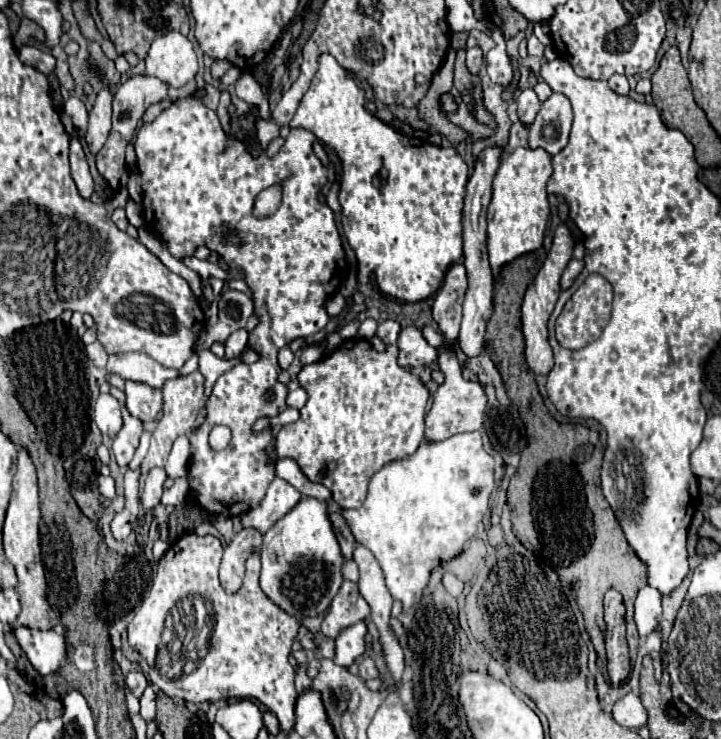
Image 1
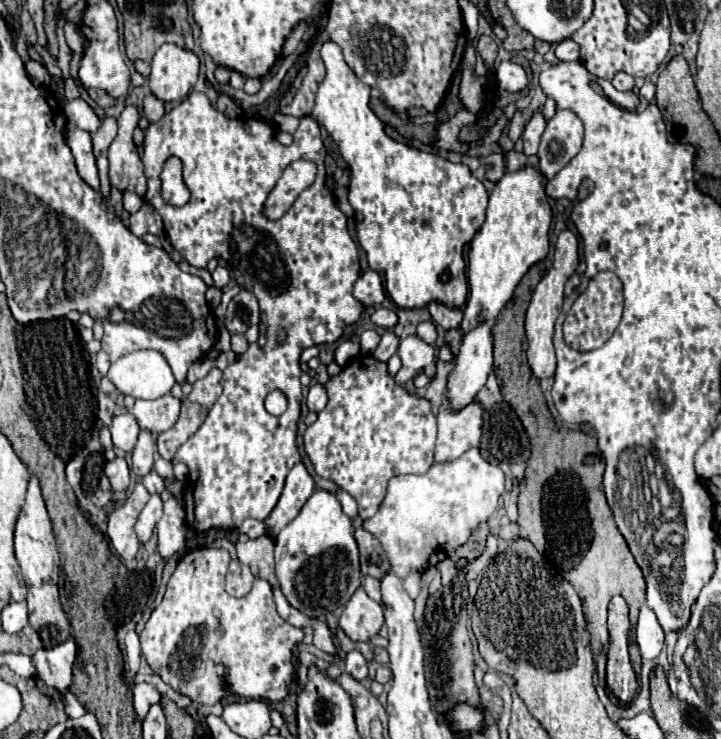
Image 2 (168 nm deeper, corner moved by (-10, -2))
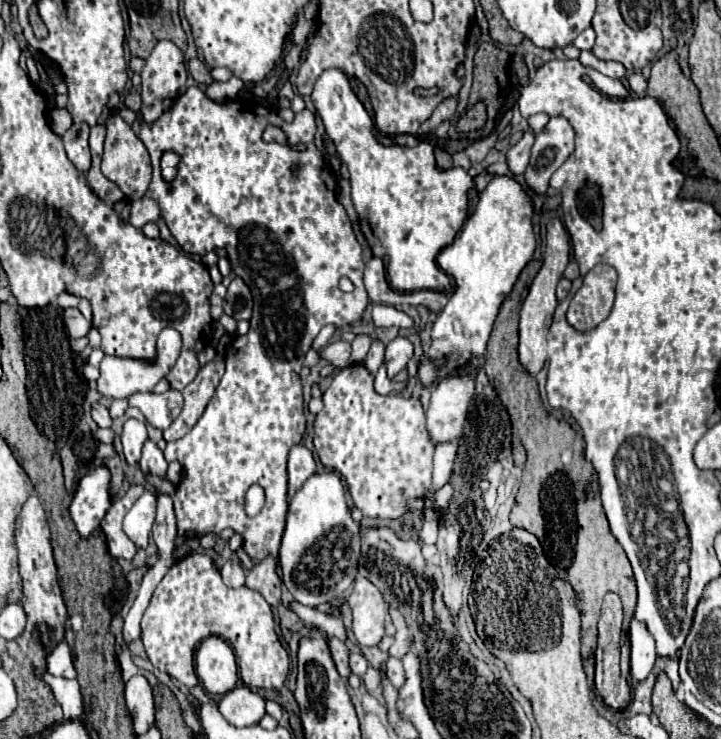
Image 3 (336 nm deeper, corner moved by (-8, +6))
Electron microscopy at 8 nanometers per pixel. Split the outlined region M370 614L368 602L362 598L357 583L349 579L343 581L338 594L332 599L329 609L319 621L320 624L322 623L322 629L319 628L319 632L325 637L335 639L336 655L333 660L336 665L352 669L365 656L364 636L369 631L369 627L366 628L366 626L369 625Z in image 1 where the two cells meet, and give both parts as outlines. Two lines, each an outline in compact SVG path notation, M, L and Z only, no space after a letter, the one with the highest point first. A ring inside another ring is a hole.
M346 579L338 594L332 599L329 609L319 621L320 624L322 623L319 632L325 637L336 639L336 636L347 627L361 621L368 621L370 614L368 602L362 598L357 583Z
M361 621L347 627L336 636L336 655L333 659L336 665L352 669L365 656L364 636L369 631L367 625L369 625L368 621Z

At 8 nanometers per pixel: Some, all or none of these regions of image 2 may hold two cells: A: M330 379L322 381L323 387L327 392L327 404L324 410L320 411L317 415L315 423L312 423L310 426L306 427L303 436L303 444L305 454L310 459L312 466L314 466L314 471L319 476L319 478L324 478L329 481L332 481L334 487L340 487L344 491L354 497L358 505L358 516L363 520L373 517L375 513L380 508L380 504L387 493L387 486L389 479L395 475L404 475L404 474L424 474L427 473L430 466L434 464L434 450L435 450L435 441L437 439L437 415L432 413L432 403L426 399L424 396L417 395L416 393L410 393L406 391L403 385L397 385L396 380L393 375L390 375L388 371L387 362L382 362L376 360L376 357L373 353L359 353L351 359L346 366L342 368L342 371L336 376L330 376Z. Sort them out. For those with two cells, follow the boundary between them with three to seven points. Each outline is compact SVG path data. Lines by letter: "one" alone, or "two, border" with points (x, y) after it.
A: one

